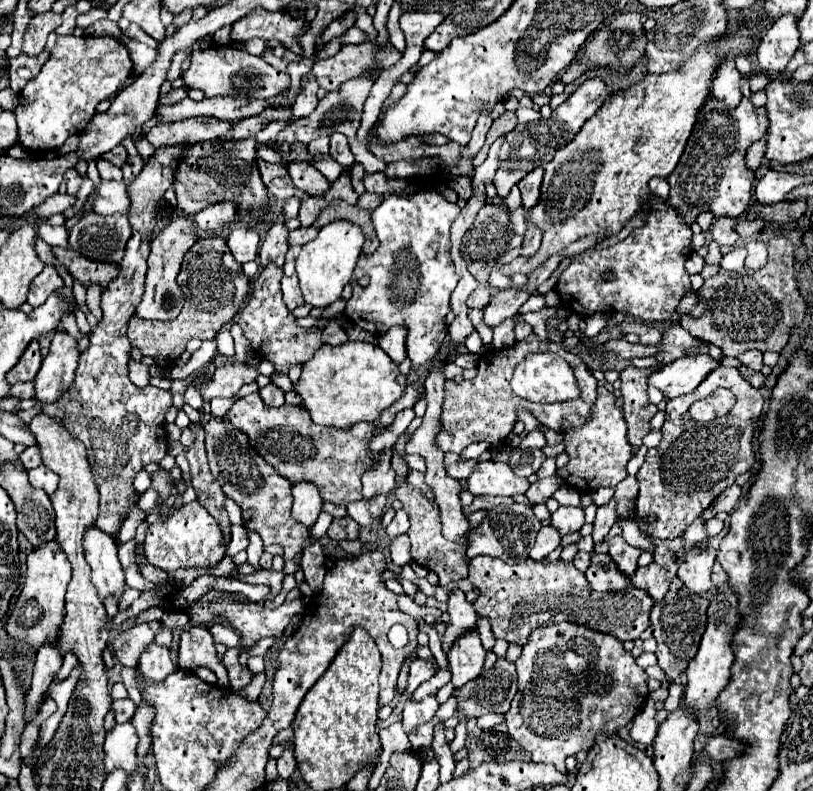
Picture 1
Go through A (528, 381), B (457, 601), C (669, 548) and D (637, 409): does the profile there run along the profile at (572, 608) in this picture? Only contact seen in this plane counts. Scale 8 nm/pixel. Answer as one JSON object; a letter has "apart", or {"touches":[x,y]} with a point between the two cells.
{"A":"apart","B":{"touches":[474,608]},"C":{"touches":[645,591]},"D":"apart"}

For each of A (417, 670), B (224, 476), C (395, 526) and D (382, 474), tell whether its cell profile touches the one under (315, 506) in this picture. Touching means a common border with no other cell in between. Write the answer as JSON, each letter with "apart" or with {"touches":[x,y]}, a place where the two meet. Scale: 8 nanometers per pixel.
{"A":"apart","B":{"touches":[291,508]},"C":"apart","D":"apart"}

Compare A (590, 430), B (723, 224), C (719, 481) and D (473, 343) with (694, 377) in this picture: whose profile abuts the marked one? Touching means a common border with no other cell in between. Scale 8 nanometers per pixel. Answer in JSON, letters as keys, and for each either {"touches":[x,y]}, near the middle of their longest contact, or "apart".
{"A":"apart","B":"apart","C":{"touches":[697,386]},"D":"apart"}

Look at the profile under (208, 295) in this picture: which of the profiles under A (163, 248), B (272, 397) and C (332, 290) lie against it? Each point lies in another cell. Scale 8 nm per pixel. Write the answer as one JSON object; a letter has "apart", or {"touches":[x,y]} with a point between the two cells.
{"A":{"touches":[179,287]},"B":"apart","C":"apart"}

